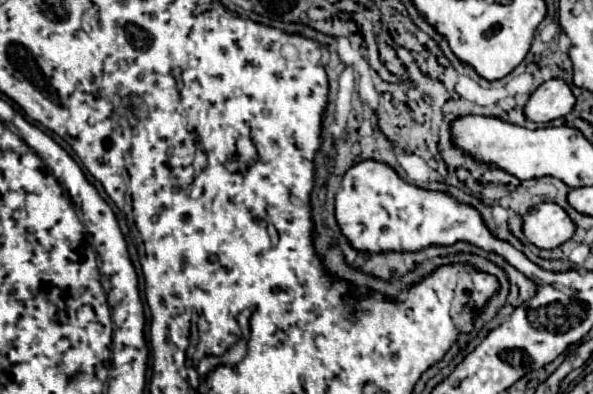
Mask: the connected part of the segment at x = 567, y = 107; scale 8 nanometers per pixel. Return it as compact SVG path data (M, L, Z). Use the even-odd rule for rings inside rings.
M550 79L542 83L524 107L528 119L536 123L548 123L552 119L564 117L572 111L576 97L564 79Z

